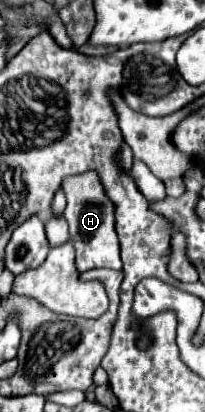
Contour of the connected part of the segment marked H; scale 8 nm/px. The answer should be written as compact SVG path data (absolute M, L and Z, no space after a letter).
M87 170L83 174L65 178L63 190L67 196L67 208L63 216L69 222L69 236L77 250L77 270L79 272L91 268L121 270L119 238L115 234L115 204L111 202L111 198L107 198L99 174L95 174L95 170Z

